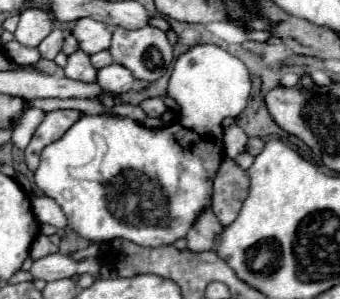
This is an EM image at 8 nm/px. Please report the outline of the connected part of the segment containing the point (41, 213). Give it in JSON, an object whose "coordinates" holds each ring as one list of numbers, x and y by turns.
{"coordinates":[[37,195,37,197,31,199,31,205,33,205,33,215,37,217,39,223,49,223,49,225,53,225,57,229,67,227,67,217,63,215,61,207,51,197]]}

